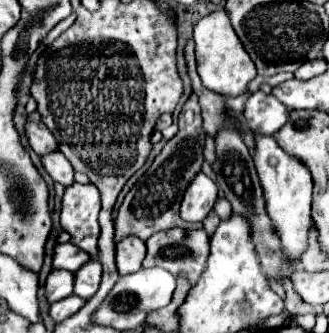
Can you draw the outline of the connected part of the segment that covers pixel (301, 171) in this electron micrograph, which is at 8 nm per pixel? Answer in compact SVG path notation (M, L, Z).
M257 136L257 152L255 152L255 168L265 192L267 212L273 220L273 228L283 242L283 250L289 256L291 264L301 262L301 254L307 248L307 232L311 224L311 190L313 178L309 168L295 156L289 156L273 136Z

